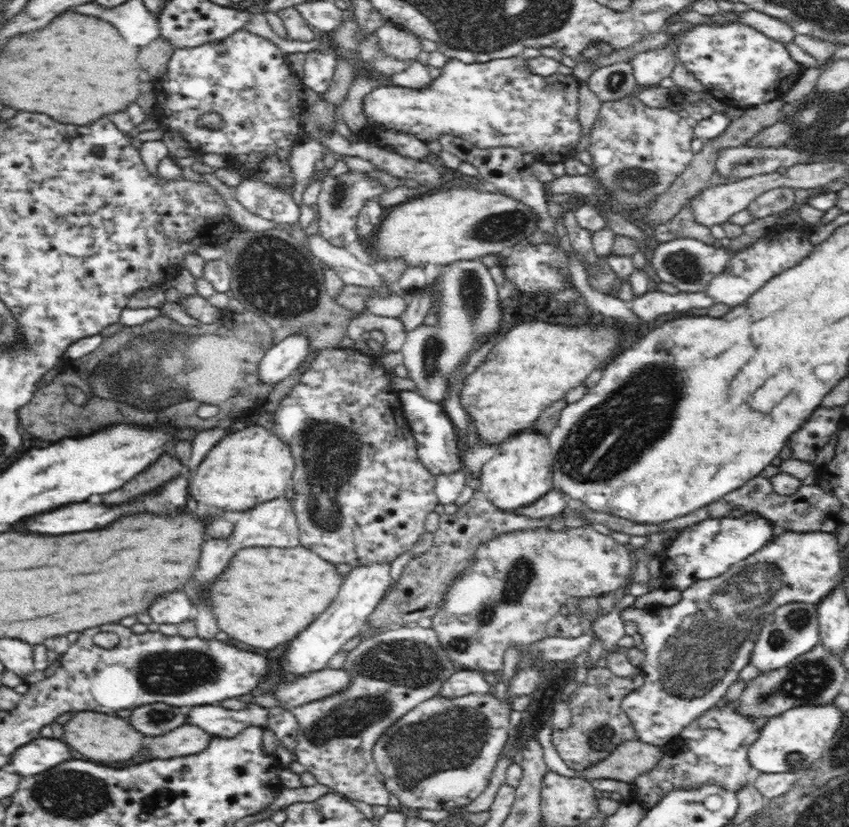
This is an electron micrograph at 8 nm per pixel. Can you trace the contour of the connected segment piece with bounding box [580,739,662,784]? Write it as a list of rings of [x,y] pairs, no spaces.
[[[638,739],[623,742],[608,757],[580,771],[580,777],[588,782],[594,779],[609,778],[632,784],[644,772],[656,768],[658,760],[662,760],[662,747],[644,743]]]

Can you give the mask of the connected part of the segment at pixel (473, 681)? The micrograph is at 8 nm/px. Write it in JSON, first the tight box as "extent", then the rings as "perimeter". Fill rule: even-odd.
{"extent":[437,670,493,698],"perimeter":[[[458,670],[441,684],[437,696],[458,698],[466,694],[484,694],[493,691],[492,686],[479,670]]]}

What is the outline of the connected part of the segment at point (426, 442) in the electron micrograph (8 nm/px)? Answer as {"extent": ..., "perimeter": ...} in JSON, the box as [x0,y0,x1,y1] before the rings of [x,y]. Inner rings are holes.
{"extent":[398,390,462,476],"perimeter":[[[404,390],[398,393],[404,417],[407,418],[412,436],[416,439],[419,458],[425,464],[427,470],[434,476],[460,472],[462,452],[458,451],[458,436],[454,424],[452,424],[442,405],[437,402],[430,402],[420,396],[418,392]]]}

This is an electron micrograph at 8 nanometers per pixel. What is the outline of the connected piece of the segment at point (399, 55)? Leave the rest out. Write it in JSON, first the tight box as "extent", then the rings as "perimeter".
{"extent":[376,21,422,61],"perimeter":[[[386,21],[376,29],[385,54],[404,61],[416,60],[422,51],[421,38],[411,30]]]}

